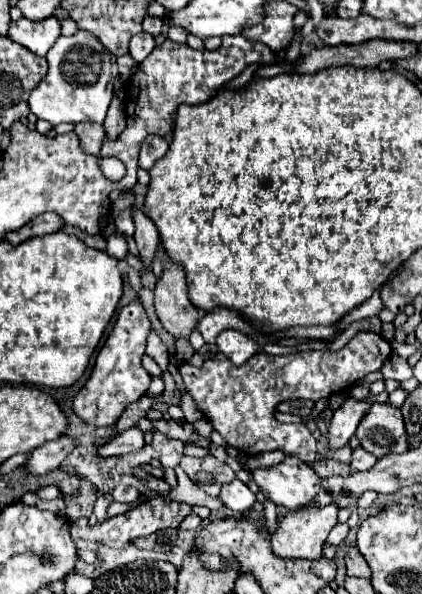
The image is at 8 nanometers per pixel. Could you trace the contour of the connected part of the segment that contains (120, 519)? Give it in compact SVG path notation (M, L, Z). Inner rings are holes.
M154 497L150 499L148 503L136 507L136 509L130 509L128 513L122 513L118 517L112 517L108 521L102 521L94 527L88 525L88 521L82 521L82 519L76 519L70 529L72 529L72 537L74 537L74 543L78 549L96 549L100 545L104 547L112 547L112 549L120 549L128 543L132 543L134 539L138 537L148 537L160 529L168 529L168 527L178 527L186 515L192 513L192 505L188 503L180 503L180 501L166 501L162 497Z

